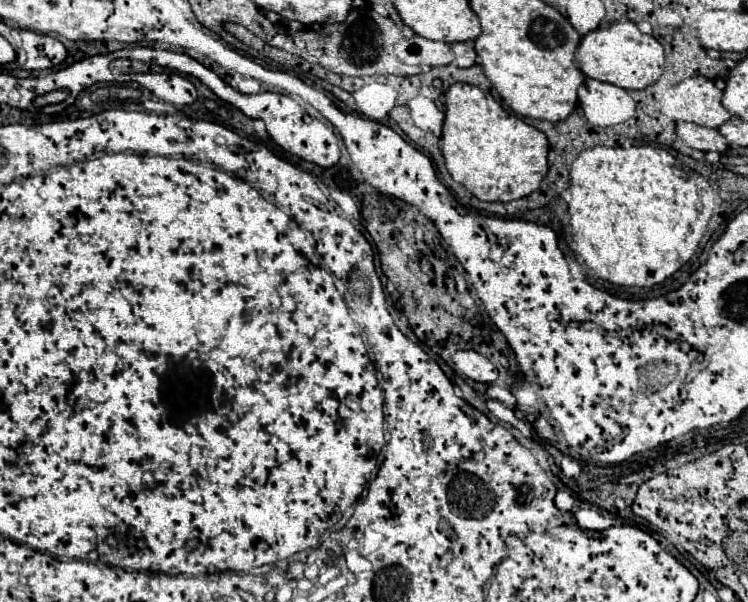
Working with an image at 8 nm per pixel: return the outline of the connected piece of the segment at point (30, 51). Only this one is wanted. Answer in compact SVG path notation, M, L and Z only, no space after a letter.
M16 29L16 41L12 41L12 45L16 47L16 61L24 69L48 69L66 57L66 49L58 39L30 29Z

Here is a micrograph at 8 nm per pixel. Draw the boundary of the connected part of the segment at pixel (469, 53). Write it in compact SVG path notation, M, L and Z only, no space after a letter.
M452 43L452 51L456 55L456 65L458 67L472 67L478 61L478 53L474 51L474 43Z

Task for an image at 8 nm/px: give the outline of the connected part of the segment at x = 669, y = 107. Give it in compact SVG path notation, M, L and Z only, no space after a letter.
M690 77L668 89L660 99L662 113L672 121L690 121L718 129L732 115L722 107L722 91L708 77Z

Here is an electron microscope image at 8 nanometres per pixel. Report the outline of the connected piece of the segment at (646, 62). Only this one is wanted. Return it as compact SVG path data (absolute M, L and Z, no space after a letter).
M618 21L610 27L602 27L584 35L576 59L586 77L614 83L624 89L646 89L658 81L666 67L664 47L654 39L654 35L640 33L634 21Z

